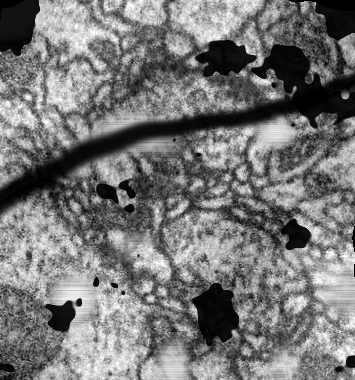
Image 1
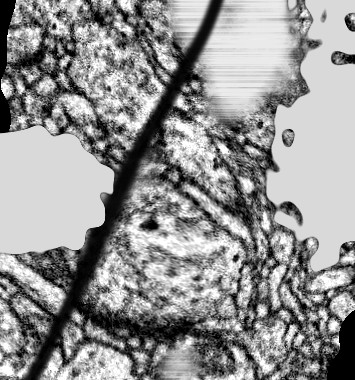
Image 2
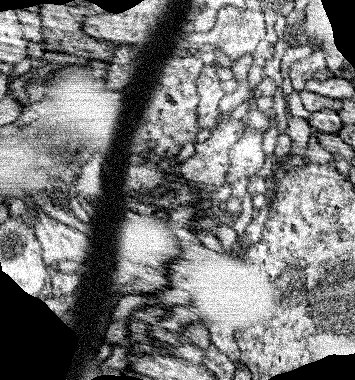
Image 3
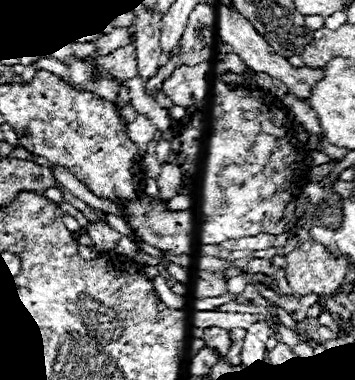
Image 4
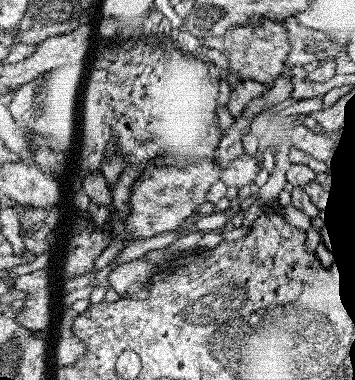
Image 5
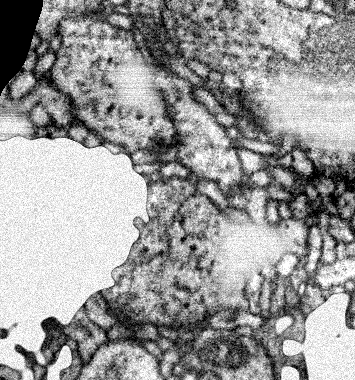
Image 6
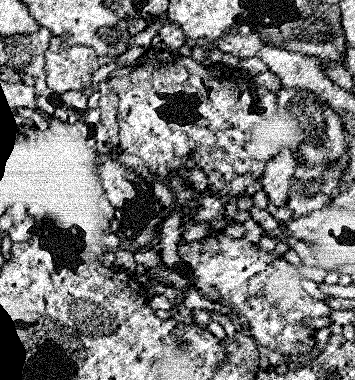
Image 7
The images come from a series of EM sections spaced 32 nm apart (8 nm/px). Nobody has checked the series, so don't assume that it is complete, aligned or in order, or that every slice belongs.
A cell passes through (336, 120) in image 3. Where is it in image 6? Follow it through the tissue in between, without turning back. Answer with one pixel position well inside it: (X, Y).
(340, 230)

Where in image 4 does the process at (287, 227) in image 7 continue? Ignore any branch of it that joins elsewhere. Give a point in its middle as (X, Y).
(148, 30)

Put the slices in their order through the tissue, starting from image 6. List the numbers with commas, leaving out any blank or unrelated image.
6, 2, 4, 5, 7, 1, 3

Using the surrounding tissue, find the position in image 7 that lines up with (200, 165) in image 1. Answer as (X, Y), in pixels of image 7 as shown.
(216, 189)

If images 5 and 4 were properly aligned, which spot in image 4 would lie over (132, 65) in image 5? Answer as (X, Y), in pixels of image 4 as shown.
(272, 154)

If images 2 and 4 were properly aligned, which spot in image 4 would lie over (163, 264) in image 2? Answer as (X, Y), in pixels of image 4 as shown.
(234, 183)

